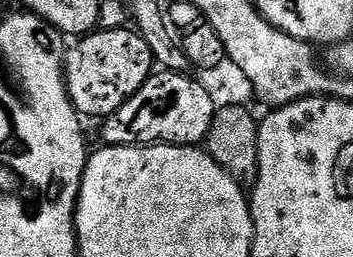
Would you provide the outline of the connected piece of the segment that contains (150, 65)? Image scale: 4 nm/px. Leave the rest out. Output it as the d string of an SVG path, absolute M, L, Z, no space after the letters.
M98 29L84 37L78 38L77 43L65 52L65 87L69 90L69 97L73 107L82 116L101 115L107 117L119 109L130 97L137 92L155 71L155 60L151 49L144 37L133 29L107 31Z

